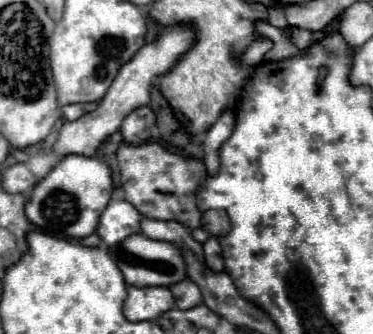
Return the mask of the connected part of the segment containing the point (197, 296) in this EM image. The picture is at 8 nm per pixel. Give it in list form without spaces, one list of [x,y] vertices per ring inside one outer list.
[[[182,280],[182,282],[176,282],[170,286],[170,292],[174,294],[176,298],[176,306],[180,310],[188,310],[188,308],[194,308],[202,302],[202,294],[198,290],[198,286],[192,282],[192,280]]]

